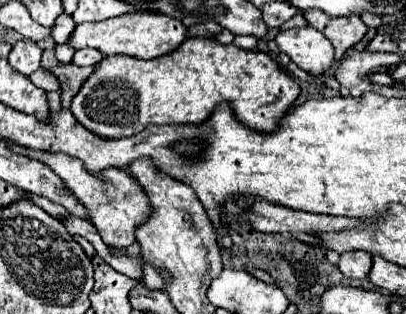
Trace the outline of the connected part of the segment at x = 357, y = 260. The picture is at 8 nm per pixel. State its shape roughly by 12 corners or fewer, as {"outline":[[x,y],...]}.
{"outline":[[345,252],[337,266],[347,278],[365,280],[371,270],[367,252]]}

